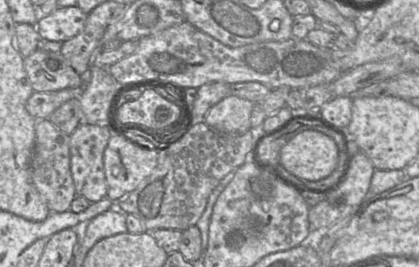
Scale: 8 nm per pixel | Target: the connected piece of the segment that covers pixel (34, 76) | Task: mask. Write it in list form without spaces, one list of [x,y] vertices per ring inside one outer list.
[[[41,48],[23,60],[35,92],[54,92],[67,88],[82,90],[84,77],[79,75],[60,52]]]

